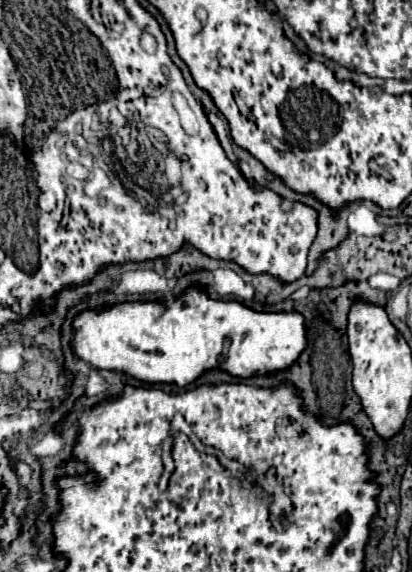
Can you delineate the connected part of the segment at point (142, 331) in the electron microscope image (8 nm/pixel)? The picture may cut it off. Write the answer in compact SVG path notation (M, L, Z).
M188 288L170 306L134 302L102 312L86 310L76 316L74 330L74 350L80 360L128 374L138 382L176 384L178 388L214 368L234 378L286 370L308 346L306 322L300 312L254 312L236 300L210 300L200 288Z

